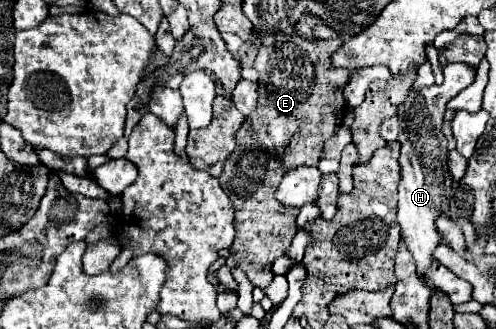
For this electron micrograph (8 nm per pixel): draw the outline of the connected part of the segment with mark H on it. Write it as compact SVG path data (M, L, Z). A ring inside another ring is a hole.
M449 64L443 70L444 81L441 86L433 84L427 88L409 90L403 104L397 108L399 116L399 166L401 166L401 182L397 194L397 222L401 226L401 234L405 238L407 248L411 250L419 276L433 262L433 250L437 248L439 236L435 228L435 218L449 210L451 196L451 174L447 170L447 138L441 132L445 106L451 98L455 98L463 88L467 88L475 80L475 72L467 64Z

